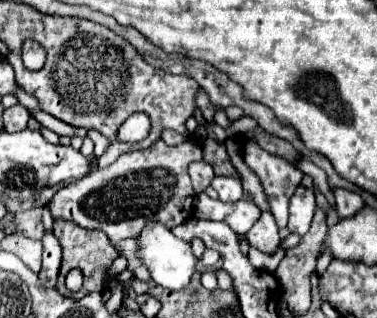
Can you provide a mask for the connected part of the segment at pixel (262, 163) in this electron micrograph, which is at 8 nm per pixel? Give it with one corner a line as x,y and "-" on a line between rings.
244,141
244,161
260,177
278,227
288,223
288,203
302,181
302,173
282,157
262,151
256,143

